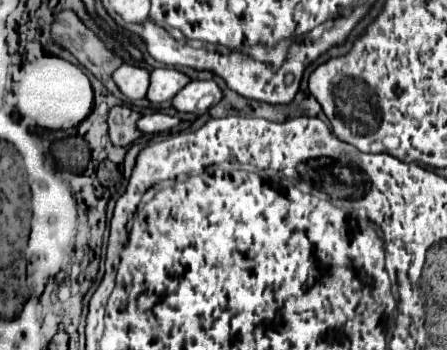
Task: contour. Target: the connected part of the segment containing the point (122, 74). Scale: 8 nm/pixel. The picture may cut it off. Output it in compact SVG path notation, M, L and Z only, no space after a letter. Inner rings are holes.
M123 63L123 65L113 73L113 81L117 83L119 91L121 91L127 99L137 101L137 99L143 99L145 93L147 93L147 87L149 87L149 71L137 67L137 65L127 65L127 63Z

